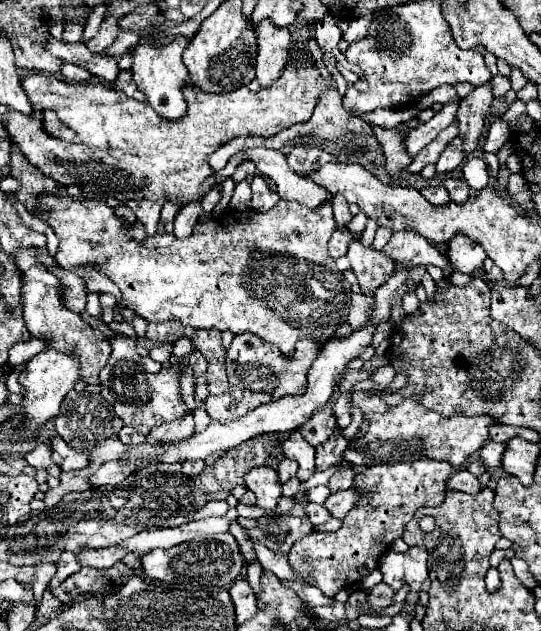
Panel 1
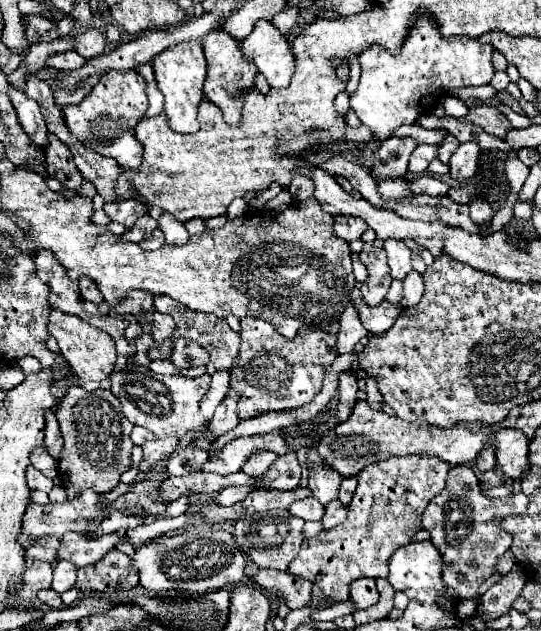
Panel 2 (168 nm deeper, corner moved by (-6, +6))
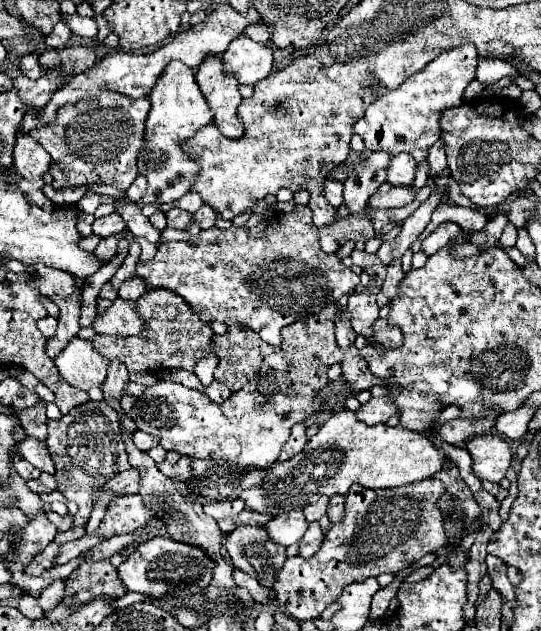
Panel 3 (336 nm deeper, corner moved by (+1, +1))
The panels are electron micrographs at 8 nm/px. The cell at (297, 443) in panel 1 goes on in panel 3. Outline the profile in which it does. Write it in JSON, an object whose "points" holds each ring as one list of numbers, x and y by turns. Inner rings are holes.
{"points":[[320,497,316,503,310,503,310,505,304,507,306,519,308,519,308,521,318,521,324,531,328,531,328,527,330,527,330,521,328,521,328,515,326,515,328,503,330,503,328,497]]}

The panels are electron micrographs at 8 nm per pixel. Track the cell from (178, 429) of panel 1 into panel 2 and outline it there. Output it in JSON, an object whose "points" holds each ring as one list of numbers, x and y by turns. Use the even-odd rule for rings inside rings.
{"points":[[167,436,167,438,161,438,161,440,153,440,153,442,147,442,143,446,143,460,139,464,139,472,147,472,155,466,155,462,159,462,163,456,171,454,177,446,177,436]]}

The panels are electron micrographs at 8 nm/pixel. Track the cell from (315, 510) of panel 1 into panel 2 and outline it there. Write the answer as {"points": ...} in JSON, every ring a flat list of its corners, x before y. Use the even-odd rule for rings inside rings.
{"points":[[309,496,305,500,293,502,289,506,289,512,297,518,303,518,303,520,321,520,323,512,325,512,325,506,319,500,313,500,313,496]]}

